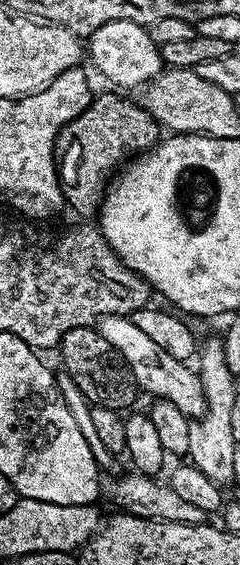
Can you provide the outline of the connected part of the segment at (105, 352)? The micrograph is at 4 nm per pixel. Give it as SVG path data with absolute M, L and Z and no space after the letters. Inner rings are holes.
M90 325L73 327L59 342L57 353L63 356L62 368L72 377L92 406L127 411L134 403L135 396L140 396L141 390L135 382L129 363L108 340L102 338L98 328Z

